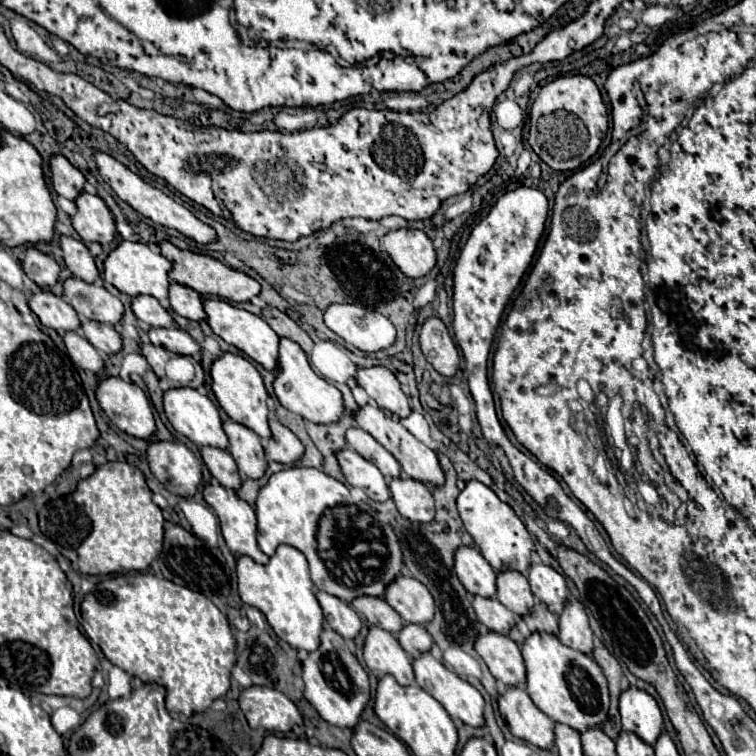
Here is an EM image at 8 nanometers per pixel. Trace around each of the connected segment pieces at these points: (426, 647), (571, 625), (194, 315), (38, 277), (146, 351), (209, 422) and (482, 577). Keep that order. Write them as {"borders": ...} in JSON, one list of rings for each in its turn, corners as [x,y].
{"borders":[[[[406,625],[398,633],[398,641],[400,641],[402,649],[414,659],[420,657],[422,653],[430,651],[434,645],[434,639],[430,637],[430,633],[422,625]]],[[[568,603],[566,609],[562,611],[558,639],[570,649],[578,649],[580,653],[592,655],[594,633],[588,625],[588,617],[586,617],[580,603]]],[[[178,283],[170,285],[170,305],[178,315],[182,315],[190,321],[204,321],[206,319],[202,297],[184,285],[178,285]]],[[[28,247],[24,251],[22,269],[42,289],[54,287],[58,283],[58,277],[60,277],[58,263],[50,255],[44,255],[38,249],[34,249],[34,247]]],[[[142,345],[142,355],[146,357],[146,361],[150,363],[150,367],[154,369],[154,373],[164,379],[164,365],[166,361],[172,357],[172,353],[164,347],[154,347],[154,345]]],[[[170,389],[164,393],[164,411],[166,411],[166,417],[168,421],[172,423],[172,427],[188,437],[194,445],[198,447],[218,447],[218,449],[226,449],[228,447],[228,437],[222,429],[222,419],[220,419],[220,413],[218,409],[214,407],[214,403],[206,397],[206,395],[200,395],[196,389]]],[[[460,547],[456,551],[456,575],[468,593],[480,597],[496,595],[496,573],[488,561],[474,547]]]]}

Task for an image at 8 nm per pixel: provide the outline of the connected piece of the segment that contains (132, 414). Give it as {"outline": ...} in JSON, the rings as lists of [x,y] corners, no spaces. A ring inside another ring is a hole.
{"outline":[[[108,377],[98,385],[96,397],[120,431],[136,439],[150,439],[156,433],[150,399],[134,383],[126,383],[120,377]]]}

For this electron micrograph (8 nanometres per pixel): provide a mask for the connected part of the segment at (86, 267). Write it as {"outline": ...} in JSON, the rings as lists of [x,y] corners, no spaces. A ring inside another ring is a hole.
{"outline":[[[62,237],[60,245],[62,245],[64,261],[66,261],[66,267],[70,269],[70,273],[86,283],[94,283],[98,279],[98,269],[94,265],[94,259],[92,259],[88,247],[82,241],[76,241],[70,237]]]}

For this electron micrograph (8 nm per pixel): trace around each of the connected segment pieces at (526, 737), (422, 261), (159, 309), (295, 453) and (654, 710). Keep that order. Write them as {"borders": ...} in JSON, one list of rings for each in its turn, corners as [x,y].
{"borders":[[[[508,687],[498,705],[514,737],[540,749],[554,749],[554,721],[532,703],[522,687]]],[[[398,229],[382,237],[392,261],[406,277],[424,277],[436,265],[430,237],[418,229]]],[[[138,295],[132,299],[132,311],[136,315],[136,319],[148,323],[150,327],[174,327],[174,319],[170,317],[170,313],[158,303],[158,299],[150,297],[150,295]]],[[[270,417],[270,429],[272,429],[272,437],[264,447],[266,455],[272,461],[284,465],[300,461],[304,455],[304,445],[300,443],[300,439],[290,429],[286,429],[276,417]]],[[[626,689],[620,695],[622,729],[634,733],[644,743],[654,745],[664,731],[664,719],[658,703],[640,689]]]]}

